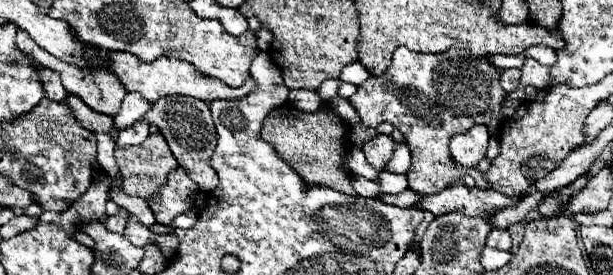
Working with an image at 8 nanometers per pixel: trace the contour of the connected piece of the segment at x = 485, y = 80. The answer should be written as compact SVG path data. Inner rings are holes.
M398 47L392 59L389 69L381 77L369 77L357 87L357 93L349 97L349 103L359 113L363 125L377 127L379 123L387 121L393 123L405 137L405 143L411 149L411 167L407 171L409 187L423 195L433 195L443 191L451 181L459 179L457 169L451 163L449 153L449 139L457 133L467 131L469 127L477 123L485 123L489 127L489 133L495 135L499 121L501 121L501 103L507 97L507 93L499 85L499 69L493 67L485 57L473 57L465 51L445 51L445 53L415 53L407 51L407 47Z

